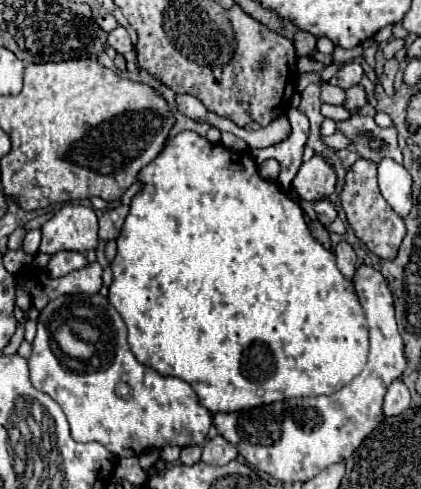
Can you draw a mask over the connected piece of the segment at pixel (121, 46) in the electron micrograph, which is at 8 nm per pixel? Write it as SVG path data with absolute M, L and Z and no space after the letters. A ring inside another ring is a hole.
M118 27L118 29L108 33L108 45L114 47L118 53L132 51L132 41L130 41L130 35L128 35L128 31L124 27Z

